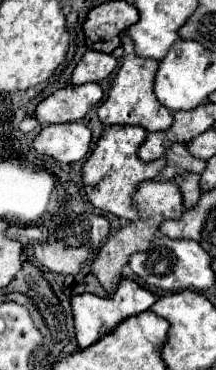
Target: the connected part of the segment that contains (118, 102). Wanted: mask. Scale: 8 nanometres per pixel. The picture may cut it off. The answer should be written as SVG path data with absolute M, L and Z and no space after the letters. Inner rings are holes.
M122 33L122 65L110 85L106 101L98 107L98 117L104 125L140 125L146 131L166 131L170 127L172 113L154 95L154 77L158 71L158 61L140 57L134 51L134 43L128 33Z

